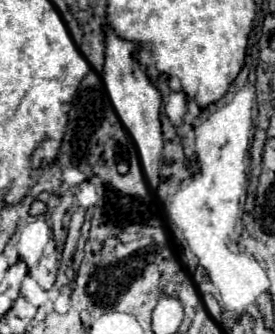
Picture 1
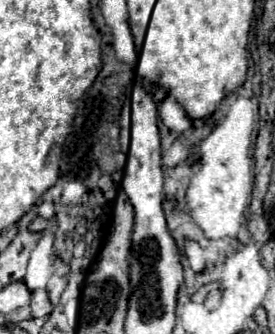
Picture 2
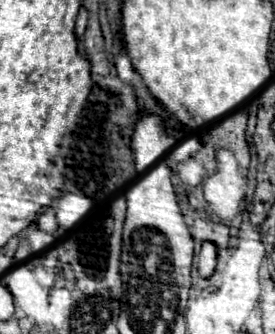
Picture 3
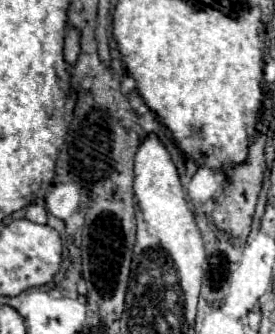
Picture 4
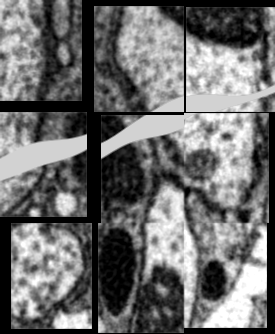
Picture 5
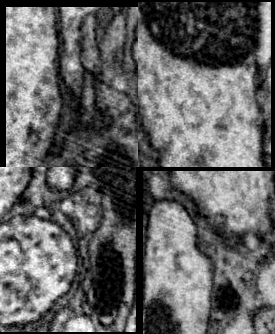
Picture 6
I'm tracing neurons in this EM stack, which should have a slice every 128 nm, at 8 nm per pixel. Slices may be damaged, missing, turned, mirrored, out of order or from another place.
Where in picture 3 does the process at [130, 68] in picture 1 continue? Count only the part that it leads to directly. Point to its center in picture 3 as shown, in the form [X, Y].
[157, 277]

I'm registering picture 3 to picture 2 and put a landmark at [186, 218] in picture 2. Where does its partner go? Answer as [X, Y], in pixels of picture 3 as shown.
[190, 212]

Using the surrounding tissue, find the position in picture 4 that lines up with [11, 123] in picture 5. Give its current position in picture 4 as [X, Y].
[22, 143]

